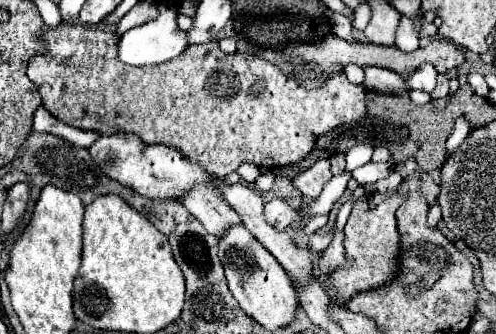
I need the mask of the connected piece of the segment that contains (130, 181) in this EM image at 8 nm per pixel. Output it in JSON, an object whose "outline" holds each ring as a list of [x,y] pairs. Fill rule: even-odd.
{"outline":[[[102,135],[98,143],[94,143],[90,149],[90,155],[94,161],[98,161],[104,174],[118,183],[138,191],[144,197],[152,199],[176,199],[180,191],[192,189],[196,183],[212,181],[214,177],[208,177],[198,165],[190,163],[186,157],[182,157],[178,151],[166,147],[166,145],[146,145],[136,135]]]}

